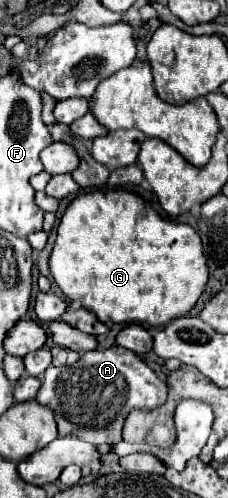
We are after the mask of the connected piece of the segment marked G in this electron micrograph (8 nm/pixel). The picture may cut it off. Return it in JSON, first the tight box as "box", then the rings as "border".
{"box":[49,189,209,327],"border":[[[93,189],[71,201],[57,227],[49,269],[65,297],[79,301],[99,321],[147,323],[153,327],[187,315],[201,297],[209,277],[201,239],[193,227],[163,219],[155,209],[145,205],[143,197],[125,189]]]}

